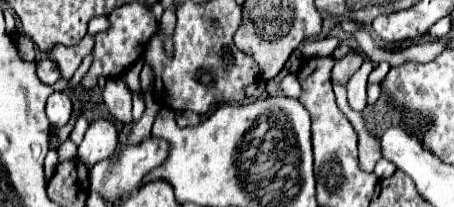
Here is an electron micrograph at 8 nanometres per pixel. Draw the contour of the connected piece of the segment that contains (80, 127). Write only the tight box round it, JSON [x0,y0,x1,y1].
[70,113,88,145]

